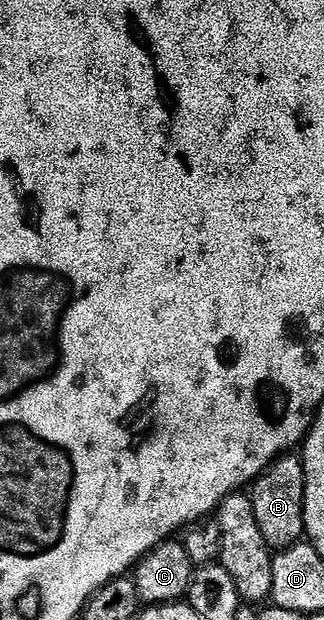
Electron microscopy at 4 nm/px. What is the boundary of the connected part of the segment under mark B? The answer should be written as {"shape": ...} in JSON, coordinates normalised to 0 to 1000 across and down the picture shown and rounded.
{"shape":[[[880,731],[852,740],[812,766],[775,781],[772,803],[784,821],[784,840],[796,840],[796,853],[824,873],[830,884],[873,885],[904,882],[941,868],[938,860],[938,750],[929,735],[914,731]]]}

